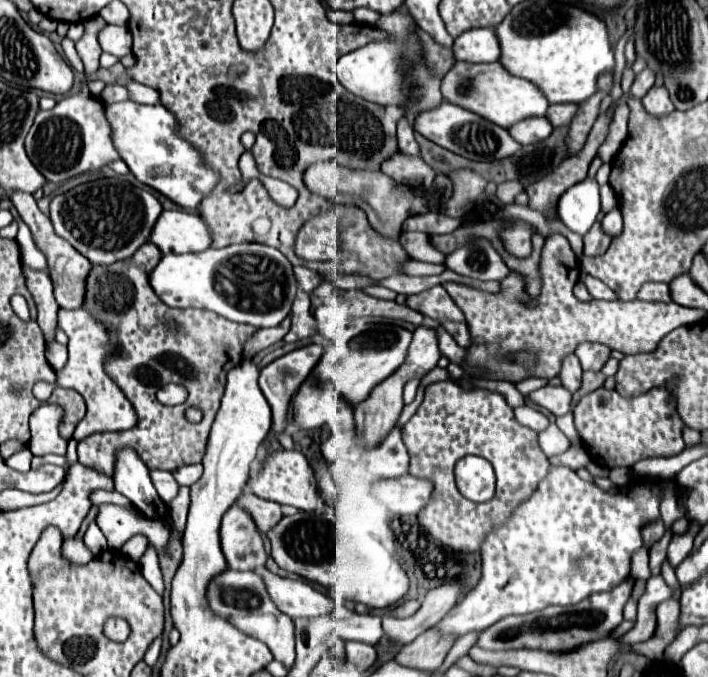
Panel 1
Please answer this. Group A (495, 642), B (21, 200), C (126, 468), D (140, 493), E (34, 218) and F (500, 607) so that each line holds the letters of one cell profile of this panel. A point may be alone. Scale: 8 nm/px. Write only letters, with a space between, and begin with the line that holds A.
A
B E
C D
F

